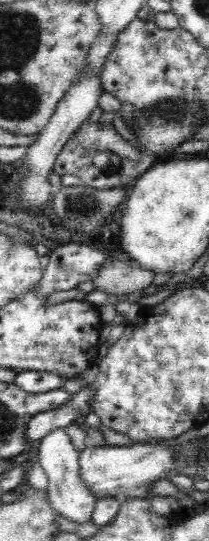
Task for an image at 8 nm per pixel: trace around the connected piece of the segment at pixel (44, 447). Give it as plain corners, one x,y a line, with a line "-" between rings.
59,427
42,437
36,444
36,459
45,470
49,485
47,486
48,501
53,510
73,523
89,523
97,504
95,495
84,485
80,475
80,451
71,443
65,428

